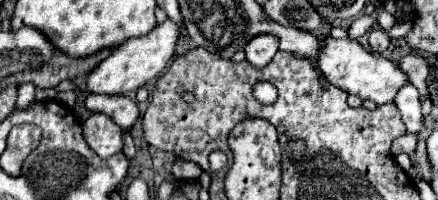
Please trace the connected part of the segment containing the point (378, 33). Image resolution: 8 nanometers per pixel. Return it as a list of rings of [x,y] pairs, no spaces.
[[[374,30],[374,32],[368,34],[368,42],[370,42],[372,52],[378,52],[380,54],[380,52],[384,52],[388,48],[390,38],[388,38],[388,34],[384,30]]]

